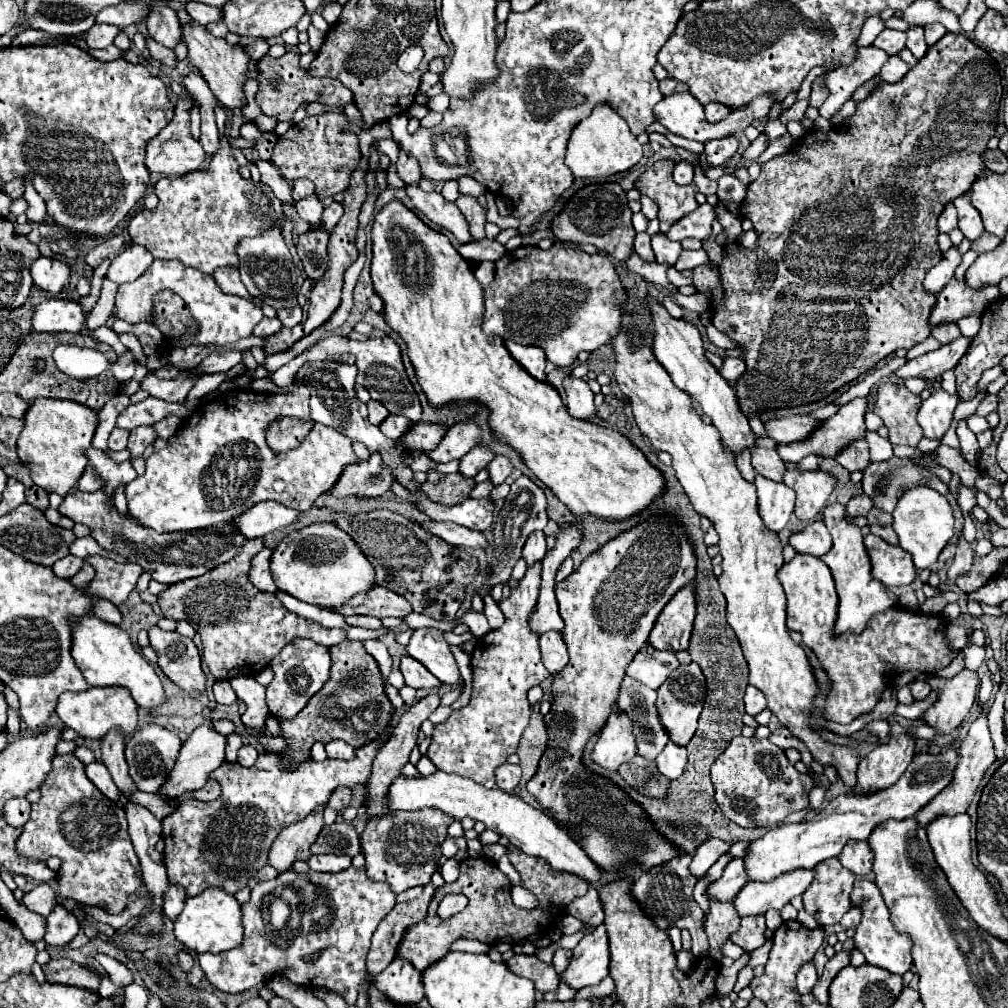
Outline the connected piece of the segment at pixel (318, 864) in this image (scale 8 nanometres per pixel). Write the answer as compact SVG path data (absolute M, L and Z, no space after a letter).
M313 855L307 863L313 871L325 871L325 873L337 873L351 867L351 859L345 855Z

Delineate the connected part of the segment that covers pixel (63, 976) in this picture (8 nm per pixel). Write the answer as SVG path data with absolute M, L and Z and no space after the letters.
M51 959L47 965L43 965L43 973L49 983L79 985L81 989L89 989L91 993L99 991L99 977L71 959Z

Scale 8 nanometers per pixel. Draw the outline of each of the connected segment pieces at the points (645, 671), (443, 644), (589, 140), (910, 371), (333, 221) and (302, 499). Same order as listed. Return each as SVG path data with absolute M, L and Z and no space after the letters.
M639 651L627 665L627 675L635 677L639 683L659 689L673 669L679 667L675 651Z
M415 629L409 643L407 653L423 663L441 683L457 687L461 675L453 653L449 651L449 643L443 639L443 633L437 629Z
M597 105L593 113L583 119L571 133L567 145L565 165L571 169L575 179L583 177L609 177L631 169L643 157L643 147L637 137L629 131L629 125L611 107Z
M961 335L957 341L943 345L937 351L931 351L931 353L917 357L917 359L911 359L911 361L907 361L907 365L903 365L901 369L895 371L897 381L903 383L909 377L921 377L921 379L933 381L943 371L953 369L959 363L959 359L967 353L969 345L971 345L971 339Z
M331 203L327 209L325 209L325 217L323 217L323 229L331 235L331 231L335 229L335 225L337 225L337 221L341 219L341 215L343 215L343 205L341 203Z
M300 387L301 391L289 393L255 393L253 405L227 407L227 417L213 417L213 427L179 427L179 431L169 439L165 449L155 451L147 459L147 471L143 477L133 479L125 485L125 497L129 515L139 525L151 527L157 533L173 533L173 531L197 531L207 529L217 523L231 521L241 515L249 507L259 501L277 501L285 507L307 511L313 501L329 493L333 485L339 481L345 465L359 463L357 455L351 449L351 439L337 433L331 427L315 423L305 441L287 453L273 453L265 441L265 429L277 419L277 415L291 415L299 419L309 419L309 399L311 392L308 387Z

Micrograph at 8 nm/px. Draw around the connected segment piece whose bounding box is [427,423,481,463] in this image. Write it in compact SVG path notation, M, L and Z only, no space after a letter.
M459 423L453 425L443 439L439 441L439 445L435 449L431 449L427 455L437 461L437 463L445 463L445 461L453 461L453 459L461 459L469 449L475 447L477 439L479 439L481 429L475 423Z

